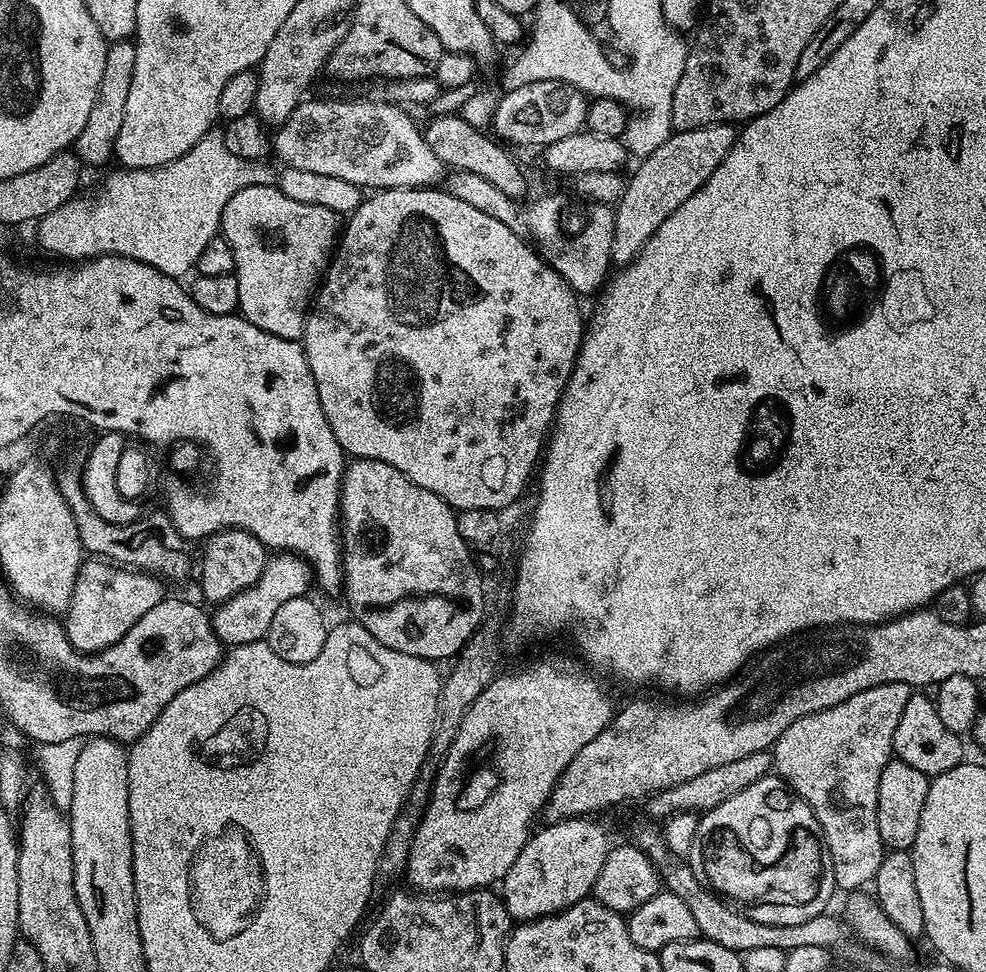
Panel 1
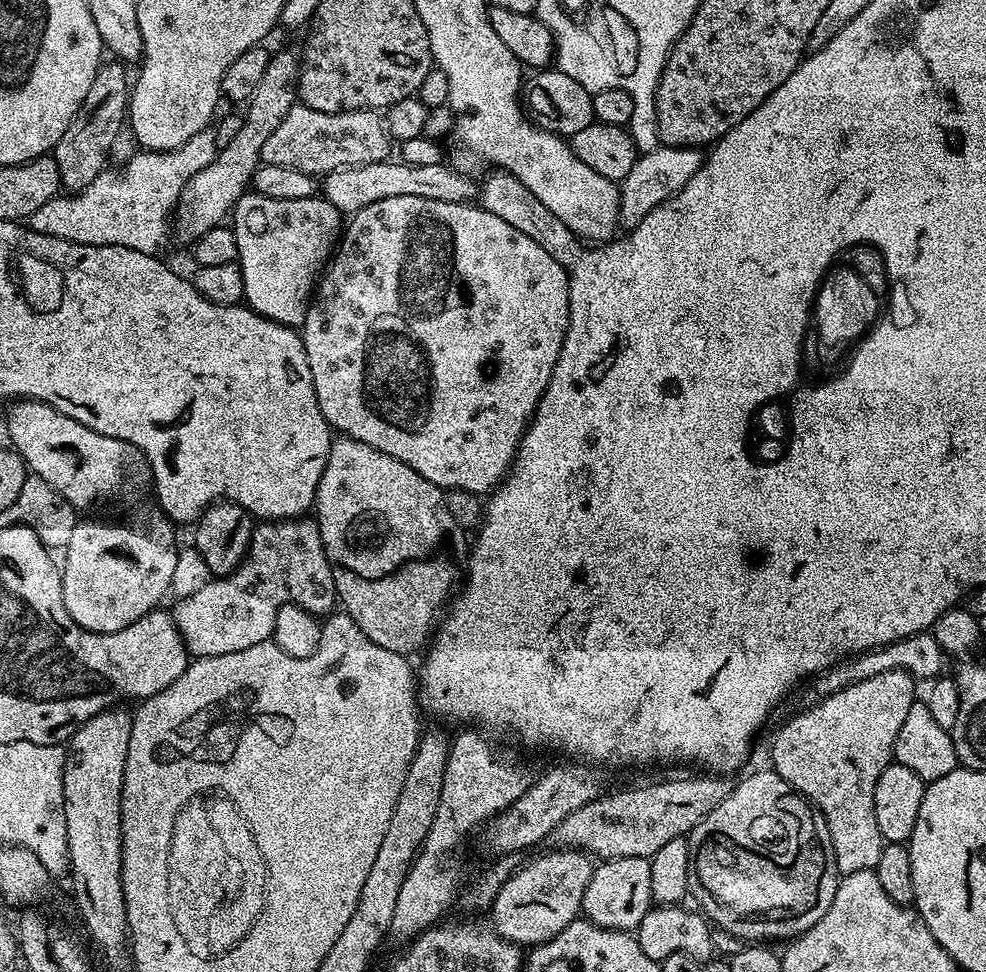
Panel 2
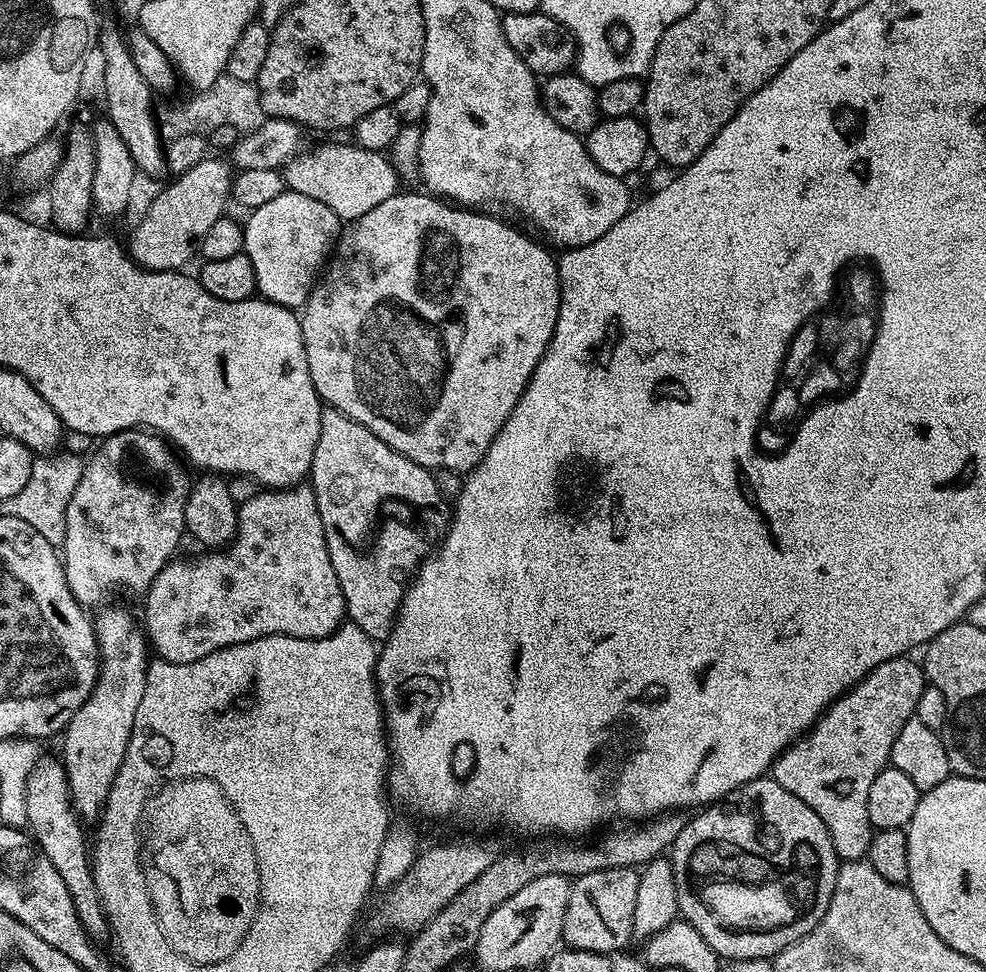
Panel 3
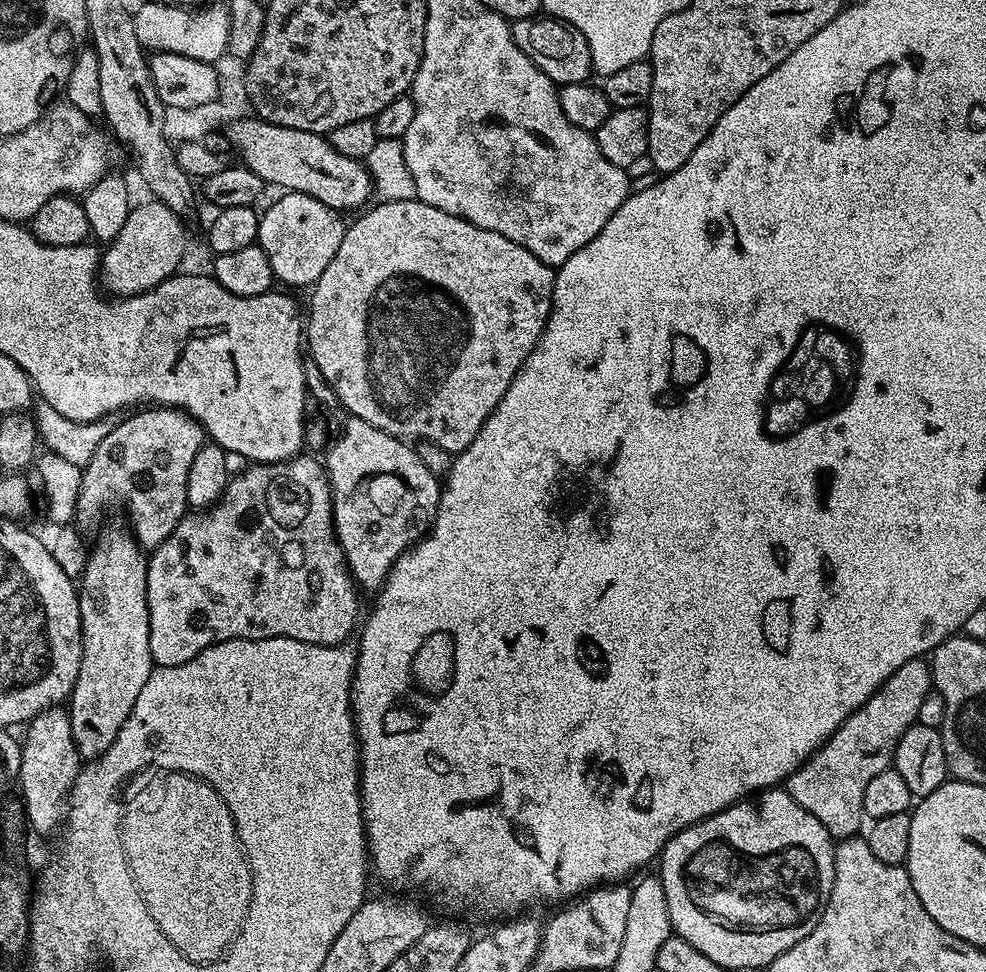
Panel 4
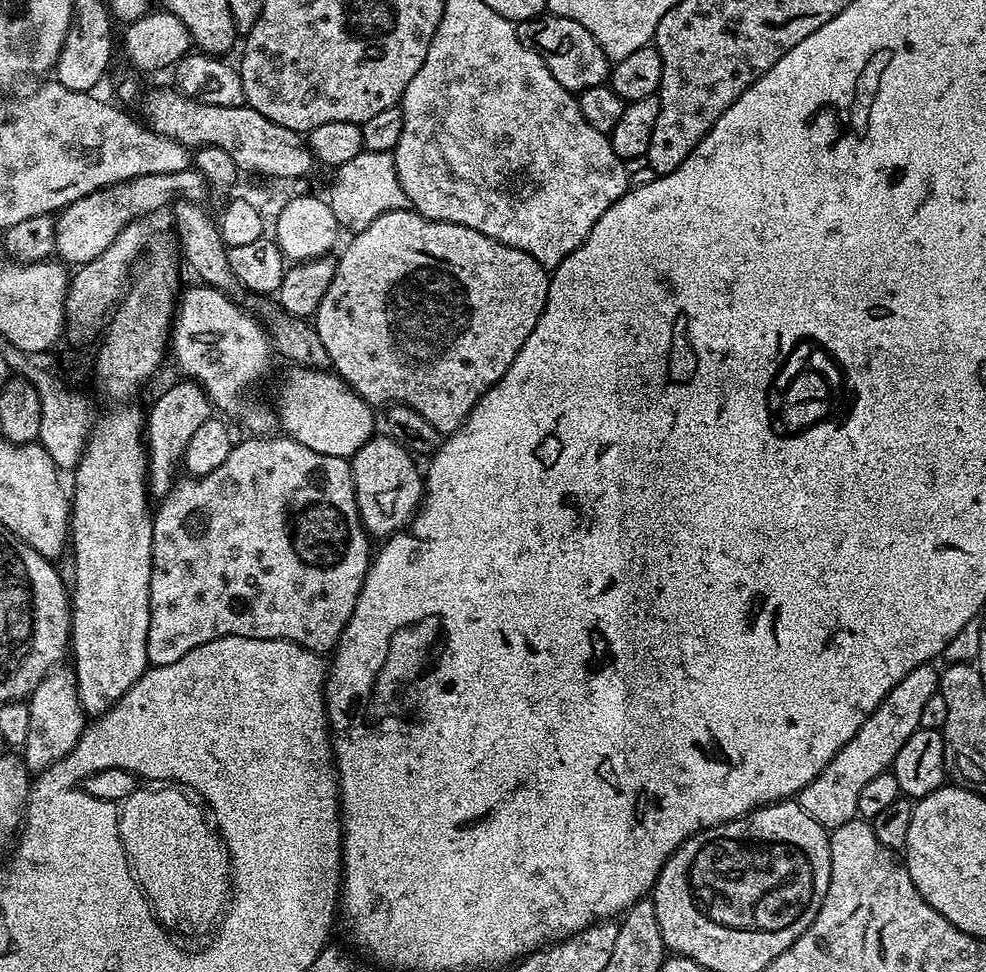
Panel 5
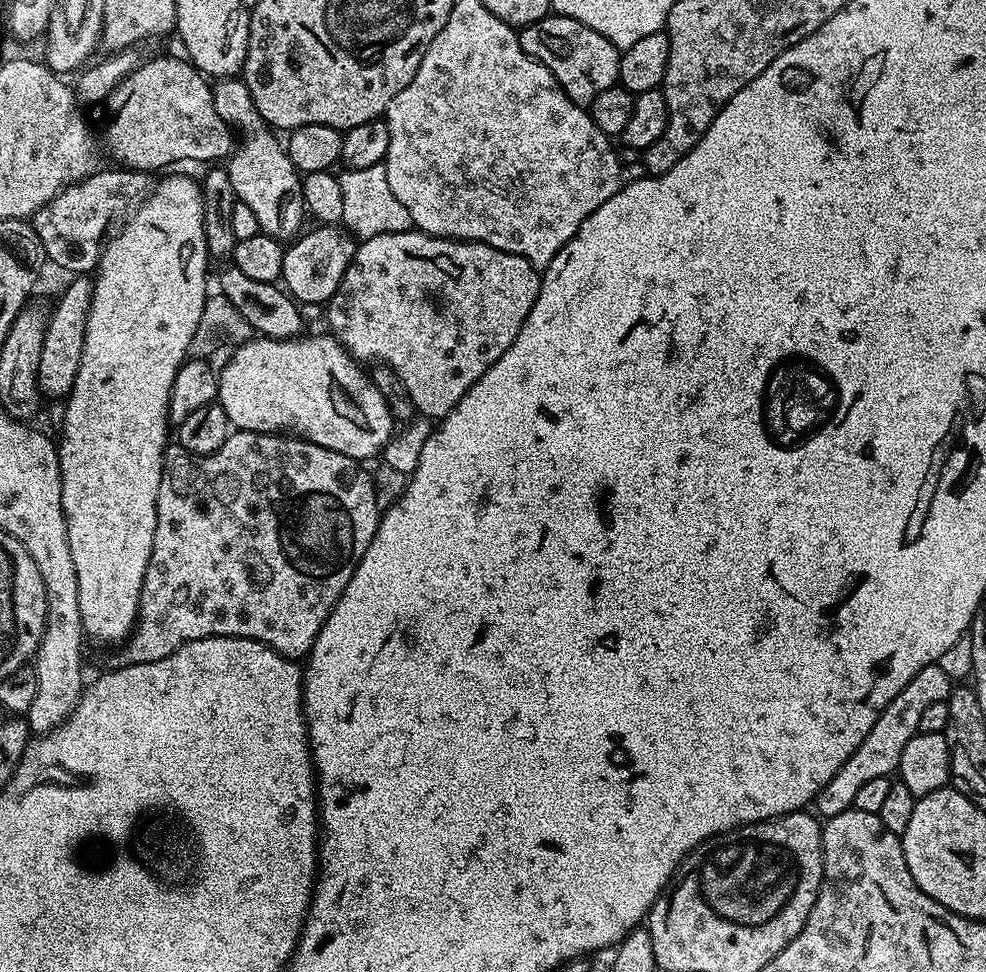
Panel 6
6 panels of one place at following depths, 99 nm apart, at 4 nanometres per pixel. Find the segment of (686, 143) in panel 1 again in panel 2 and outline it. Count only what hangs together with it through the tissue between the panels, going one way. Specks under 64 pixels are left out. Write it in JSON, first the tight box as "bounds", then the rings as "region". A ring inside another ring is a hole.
{"bounds":[618,146,702,230],"region":[[[656,146],[653,152],[648,152],[645,156],[644,153],[637,155],[630,174],[626,174],[626,178],[619,181],[618,184],[620,224],[628,230],[638,226],[638,222],[642,222],[642,218],[646,218],[646,214],[650,214],[650,210],[654,210],[654,206],[666,202],[674,193],[682,190],[682,186],[686,186],[686,182],[690,182],[690,178],[694,178],[701,163],[702,152],[698,148]]]}

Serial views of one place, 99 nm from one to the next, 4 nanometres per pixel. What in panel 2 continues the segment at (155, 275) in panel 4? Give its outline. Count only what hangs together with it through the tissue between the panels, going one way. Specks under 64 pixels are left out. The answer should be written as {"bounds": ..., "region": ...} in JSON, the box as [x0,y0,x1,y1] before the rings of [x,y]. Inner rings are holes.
{"bounds":[174,51,300,242],"region":[[[294,51],[280,52],[269,59],[266,74],[258,82],[258,90],[246,101],[248,112],[243,113],[242,130],[234,134],[230,146],[220,148],[216,160],[194,174],[182,190],[180,201],[174,209],[174,232],[187,242],[194,242],[206,230],[221,227],[244,195],[249,191],[256,169],[260,167],[260,148],[266,146],[266,138],[278,130],[282,118],[290,114],[293,104],[297,103],[296,82],[300,75],[300,57]]]}

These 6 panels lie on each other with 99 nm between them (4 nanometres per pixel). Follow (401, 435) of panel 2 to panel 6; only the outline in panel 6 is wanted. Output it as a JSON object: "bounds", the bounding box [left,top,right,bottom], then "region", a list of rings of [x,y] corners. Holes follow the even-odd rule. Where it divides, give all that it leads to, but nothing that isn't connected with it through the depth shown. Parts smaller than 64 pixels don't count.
{"bounds":[327,230,541,418],"region":[[[419,230],[378,234],[369,240],[359,241],[354,258],[349,262],[338,290],[332,295],[332,299],[327,301],[328,324],[332,327],[329,329],[337,342],[351,354],[353,360],[372,360],[371,362],[390,366],[394,374],[402,378],[402,386],[406,386],[412,404],[421,417],[443,418],[450,414],[450,410],[454,410],[454,406],[458,406],[462,394],[466,394],[466,390],[470,390],[470,386],[474,386],[474,382],[478,382],[478,378],[482,378],[482,374],[486,374],[486,370],[490,370],[490,366],[494,366],[494,362],[498,362],[498,358],[502,358],[506,350],[510,350],[514,338],[518,338],[518,330],[522,330],[522,322],[526,322],[526,314],[530,314],[538,298],[540,277],[541,273],[526,258],[510,254],[506,250],[498,250],[489,244],[480,244],[476,240],[455,241],[446,236],[428,236]]]}

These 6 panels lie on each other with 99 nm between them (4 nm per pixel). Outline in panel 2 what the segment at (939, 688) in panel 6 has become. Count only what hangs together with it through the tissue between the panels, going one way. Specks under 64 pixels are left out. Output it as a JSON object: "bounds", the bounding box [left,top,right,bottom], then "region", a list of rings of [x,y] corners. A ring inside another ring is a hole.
{"bounds":[771,670,918,876],"region":[[[902,670],[874,674],[874,678],[859,680],[834,694],[817,699],[813,708],[790,717],[772,740],[771,767],[824,816],[840,876],[849,876],[858,870],[874,870],[878,866],[878,858],[882,858],[886,841],[874,818],[874,786],[882,770],[893,763],[894,738],[898,738],[898,730],[910,706],[917,703],[916,687],[918,684],[913,676]]]}

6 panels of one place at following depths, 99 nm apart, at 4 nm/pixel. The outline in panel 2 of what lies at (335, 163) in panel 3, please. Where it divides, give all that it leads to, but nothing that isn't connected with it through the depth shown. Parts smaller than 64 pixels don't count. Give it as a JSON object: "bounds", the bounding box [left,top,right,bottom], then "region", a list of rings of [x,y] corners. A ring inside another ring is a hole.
{"bounds":[322,162,477,214],"region":[[[441,162],[434,166],[392,163],[363,164],[327,173],[322,180],[323,199],[329,200],[341,214],[357,212],[370,206],[370,202],[382,202],[382,198],[409,196],[410,198],[434,198],[438,202],[458,202],[459,204],[467,204],[477,199],[477,181],[468,180],[472,178],[461,174],[455,167],[447,168],[447,163]]]}

